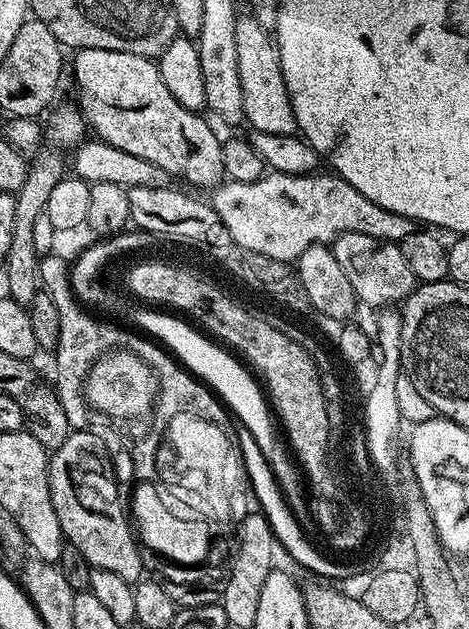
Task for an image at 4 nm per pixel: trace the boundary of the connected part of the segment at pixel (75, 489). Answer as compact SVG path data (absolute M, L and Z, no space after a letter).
M70 431L67 442L49 457L49 485L62 537L77 547L80 559L90 569L102 568L130 582L142 579L142 549L135 539L126 505L121 505L109 452L95 433Z

